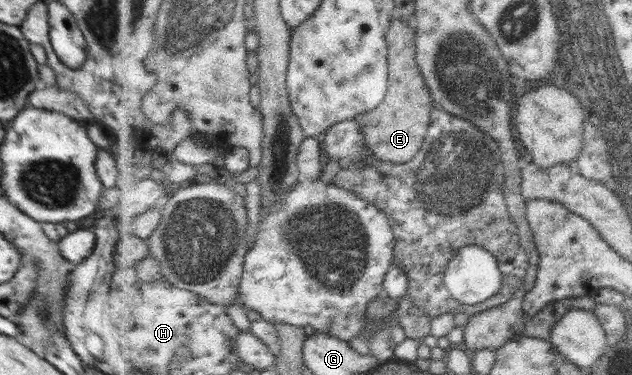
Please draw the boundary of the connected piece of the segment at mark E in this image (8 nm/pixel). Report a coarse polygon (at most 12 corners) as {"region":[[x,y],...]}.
{"region":[[393,21],[391,91],[359,115],[368,148],[407,163],[421,151],[435,99],[417,33]]}

